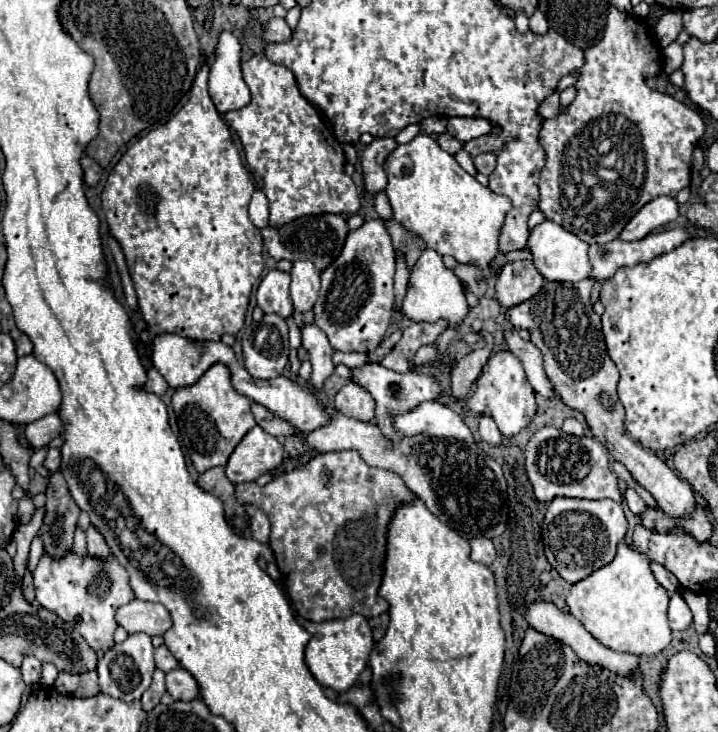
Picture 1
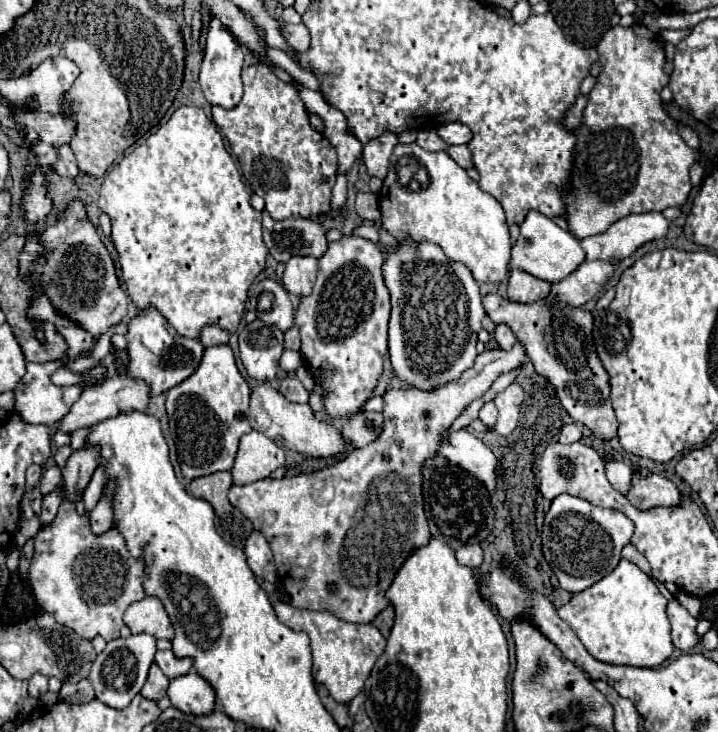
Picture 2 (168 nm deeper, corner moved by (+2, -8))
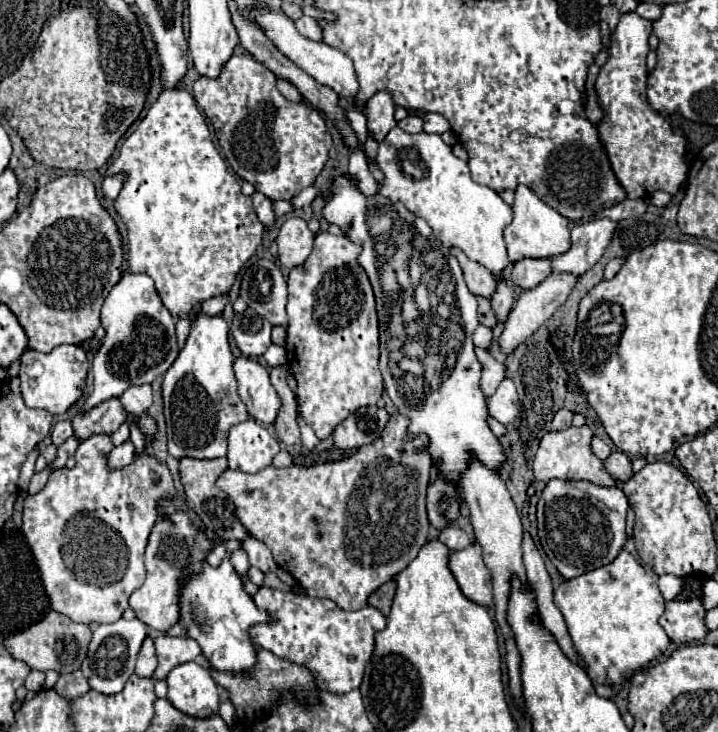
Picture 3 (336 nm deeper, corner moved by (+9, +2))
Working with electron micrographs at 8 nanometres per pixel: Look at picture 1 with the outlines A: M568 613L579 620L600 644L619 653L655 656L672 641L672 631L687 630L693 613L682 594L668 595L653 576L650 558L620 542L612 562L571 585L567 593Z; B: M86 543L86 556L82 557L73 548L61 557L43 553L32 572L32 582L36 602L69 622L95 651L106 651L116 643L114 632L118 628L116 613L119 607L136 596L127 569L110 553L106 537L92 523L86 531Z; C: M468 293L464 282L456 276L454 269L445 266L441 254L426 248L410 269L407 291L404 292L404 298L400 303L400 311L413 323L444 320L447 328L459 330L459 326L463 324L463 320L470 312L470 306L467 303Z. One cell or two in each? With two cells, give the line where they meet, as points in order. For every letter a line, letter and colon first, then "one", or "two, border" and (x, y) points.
A: two, border (670, 595), (667, 603), (666, 617), (672, 630)
B: two, border (109, 552), (102, 558), (86, 553)
C: one

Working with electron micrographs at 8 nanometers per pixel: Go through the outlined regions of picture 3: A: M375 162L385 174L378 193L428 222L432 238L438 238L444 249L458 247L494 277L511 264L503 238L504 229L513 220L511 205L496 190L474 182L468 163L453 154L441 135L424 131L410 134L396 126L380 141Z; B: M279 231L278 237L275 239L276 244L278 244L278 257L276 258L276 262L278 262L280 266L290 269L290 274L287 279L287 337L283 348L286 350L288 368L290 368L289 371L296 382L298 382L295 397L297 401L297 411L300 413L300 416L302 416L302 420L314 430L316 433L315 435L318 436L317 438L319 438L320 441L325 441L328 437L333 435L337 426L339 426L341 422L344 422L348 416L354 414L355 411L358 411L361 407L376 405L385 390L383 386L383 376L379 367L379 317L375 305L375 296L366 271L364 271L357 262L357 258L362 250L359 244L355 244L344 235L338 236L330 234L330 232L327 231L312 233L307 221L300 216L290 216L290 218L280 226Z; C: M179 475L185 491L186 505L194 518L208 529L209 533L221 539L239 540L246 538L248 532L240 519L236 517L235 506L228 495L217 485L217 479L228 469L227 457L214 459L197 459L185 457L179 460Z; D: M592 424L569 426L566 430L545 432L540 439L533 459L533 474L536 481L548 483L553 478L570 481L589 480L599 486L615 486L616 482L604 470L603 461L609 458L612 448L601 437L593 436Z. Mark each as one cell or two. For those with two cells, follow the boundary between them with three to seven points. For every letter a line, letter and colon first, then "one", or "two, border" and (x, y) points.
A: one
B: two, border (315, 233), (308, 256), (299, 265), (294, 265), (290, 269)
C: one
D: two, border (593, 436), (590, 441), (591, 451), (602, 461)

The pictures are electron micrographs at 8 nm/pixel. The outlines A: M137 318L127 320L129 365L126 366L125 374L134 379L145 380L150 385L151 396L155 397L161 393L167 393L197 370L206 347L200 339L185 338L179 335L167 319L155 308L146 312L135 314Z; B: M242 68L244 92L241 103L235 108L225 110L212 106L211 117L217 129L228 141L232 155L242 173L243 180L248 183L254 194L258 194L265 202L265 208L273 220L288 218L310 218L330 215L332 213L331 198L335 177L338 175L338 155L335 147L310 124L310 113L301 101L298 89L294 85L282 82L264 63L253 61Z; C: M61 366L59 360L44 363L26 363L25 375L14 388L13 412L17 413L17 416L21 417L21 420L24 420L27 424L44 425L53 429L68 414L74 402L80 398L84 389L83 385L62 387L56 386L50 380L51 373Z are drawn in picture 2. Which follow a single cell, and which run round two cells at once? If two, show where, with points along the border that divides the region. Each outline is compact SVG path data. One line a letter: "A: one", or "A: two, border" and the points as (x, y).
A: one
B: one
C: one

